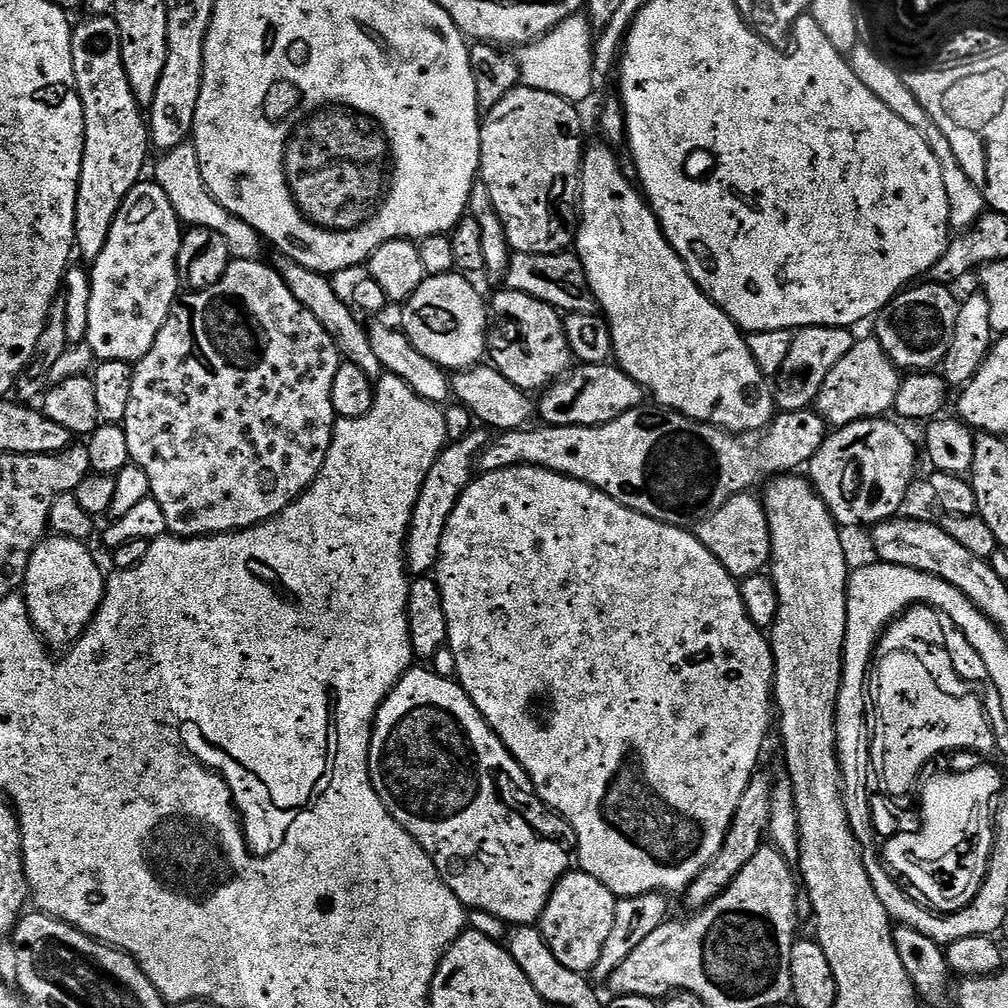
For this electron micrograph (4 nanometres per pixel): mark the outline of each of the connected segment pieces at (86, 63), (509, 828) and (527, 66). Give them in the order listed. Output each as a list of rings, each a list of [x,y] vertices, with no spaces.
[[[93,15],[87,19],[81,24],[77,23],[72,34],[74,78],[84,115],[84,153],[74,214],[74,234],[76,235],[75,251],[79,259],[81,256],[84,262],[91,262],[98,258],[98,254],[102,254],[106,246],[106,238],[110,238],[110,226],[114,226],[114,218],[126,194],[130,194],[133,186],[140,183],[145,175],[144,163],[148,160],[148,152],[150,153],[150,128],[146,123],[145,113],[134,98],[134,90],[130,90],[130,82],[122,66],[122,46],[115,19],[111,15]]]
[[[413,666],[394,687],[392,693],[382,702],[378,710],[376,719],[372,726],[372,745],[368,755],[368,769],[372,775],[372,785],[382,798],[386,810],[400,823],[413,838],[426,850],[426,854],[434,862],[434,866],[440,872],[441,878],[454,890],[456,897],[469,909],[477,908],[480,912],[485,912],[488,916],[497,916],[500,920],[505,920],[511,926],[535,925],[539,921],[540,915],[544,912],[548,899],[550,898],[556,884],[563,876],[568,875],[570,865],[568,865],[568,852],[556,840],[547,840],[530,821],[524,817],[524,812],[545,811],[545,806],[536,795],[532,787],[532,779],[526,774],[524,767],[512,757],[510,750],[498,738],[498,734],[488,725],[486,718],[474,706],[474,702],[466,694],[466,690],[455,679],[447,680],[444,676],[439,676],[436,672],[427,672],[424,668]]]
[[[584,14],[566,18],[553,30],[538,40],[525,44],[515,53],[520,68],[520,84],[534,90],[546,90],[546,94],[558,94],[577,106],[592,96],[594,29]]]

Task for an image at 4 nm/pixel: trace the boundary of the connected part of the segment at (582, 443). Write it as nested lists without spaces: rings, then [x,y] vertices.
[[[640,408],[630,410],[614,422],[582,426],[581,424],[549,424],[516,428],[512,432],[500,432],[489,441],[488,447],[478,456],[481,473],[506,470],[514,466],[534,466],[586,482],[592,488],[606,493],[614,502],[654,518],[675,528],[691,529],[702,523],[710,514],[722,510],[732,496],[745,495],[752,487],[765,478],[777,474],[792,474],[803,469],[818,454],[822,442],[830,435],[830,426],[812,408],[797,412],[781,411],[763,431],[757,444],[747,444],[745,437],[703,424],[671,410],[644,412]]]

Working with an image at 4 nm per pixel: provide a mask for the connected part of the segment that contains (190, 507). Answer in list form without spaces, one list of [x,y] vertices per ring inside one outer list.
[[[233,259],[228,265],[226,274],[201,292],[185,291],[172,305],[170,314],[158,330],[158,338],[154,338],[154,346],[150,346],[150,354],[142,358],[132,369],[134,386],[130,390],[130,403],[126,405],[126,418],[123,430],[126,443],[130,445],[130,461],[146,470],[146,478],[150,478],[151,499],[162,506],[162,514],[166,514],[168,532],[174,536],[191,538],[194,536],[217,536],[220,532],[238,532],[242,528],[252,528],[255,524],[266,522],[277,516],[286,506],[293,504],[302,493],[320,476],[324,468],[326,454],[330,450],[332,432],[338,419],[332,401],[334,390],[334,374],[338,374],[342,363],[340,349],[330,338],[330,334],[290,294],[290,286],[280,277],[271,263],[264,264],[263,259]]]

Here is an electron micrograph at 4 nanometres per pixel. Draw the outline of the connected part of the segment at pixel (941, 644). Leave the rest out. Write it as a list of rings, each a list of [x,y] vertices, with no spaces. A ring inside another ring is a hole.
[[[918,598],[917,601],[902,602],[901,608],[888,617],[888,620],[916,620],[916,648],[948,648],[948,696],[956,696],[956,700],[976,700],[980,713],[992,714],[992,696],[996,690],[984,664],[983,653],[976,648],[976,644],[972,644],[968,632],[959,627],[959,621],[956,621],[954,614],[948,615],[940,605]]]

